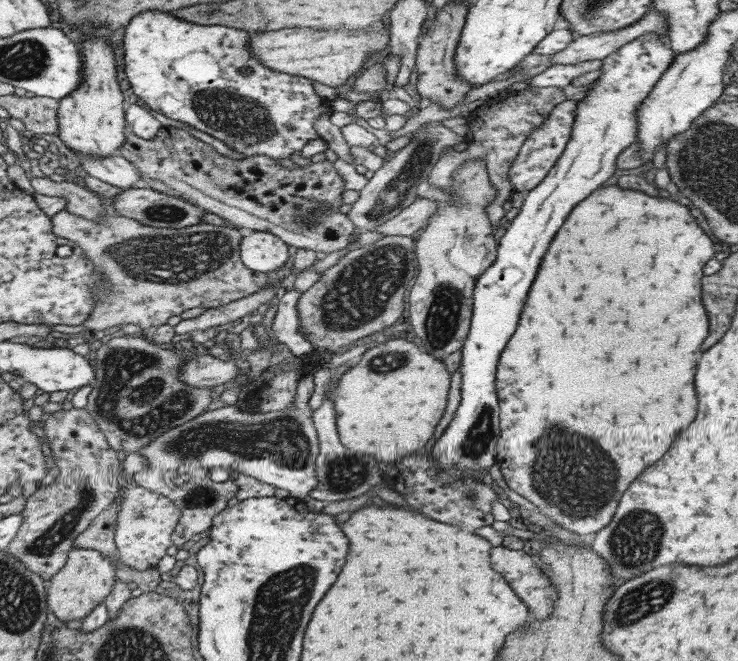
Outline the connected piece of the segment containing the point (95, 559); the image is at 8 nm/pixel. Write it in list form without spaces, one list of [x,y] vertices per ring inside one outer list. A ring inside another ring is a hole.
[[[73,548],[67,552],[67,560],[61,569],[48,581],[49,590],[47,590],[46,606],[52,611],[53,615],[59,621],[70,624],[72,621],[81,621],[88,616],[93,608],[96,608],[100,602],[104,602],[107,594],[111,592],[116,583],[114,567],[110,560],[104,554],[91,549]]]

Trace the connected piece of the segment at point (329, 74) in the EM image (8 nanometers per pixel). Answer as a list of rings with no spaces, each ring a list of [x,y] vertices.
[[[379,21],[359,29],[315,30],[307,27],[249,33],[249,55],[265,67],[291,75],[309,78],[325,86],[337,88],[347,84],[365,62],[387,49],[388,24]]]

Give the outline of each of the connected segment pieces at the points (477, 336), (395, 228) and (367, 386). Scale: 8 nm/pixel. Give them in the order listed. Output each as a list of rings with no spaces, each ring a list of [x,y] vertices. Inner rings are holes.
[[[647,33],[623,46],[615,52],[607,54],[601,60],[600,75],[591,84],[585,97],[577,101],[576,114],[573,121],[570,138],[565,148],[558,153],[557,159],[553,160],[551,169],[547,175],[542,178],[541,182],[527,191],[522,205],[519,210],[514,211],[509,219],[509,227],[505,234],[501,236],[496,245],[496,257],[493,259],[491,266],[487,267],[475,283],[472,292],[472,311],[469,321],[469,330],[467,331],[465,342],[460,348],[461,358],[459,375],[461,375],[461,400],[459,406],[453,413],[453,418],[444,428],[441,436],[435,440],[431,446],[431,458],[437,462],[437,482],[447,483],[455,482],[461,474],[477,477],[481,472],[487,472],[493,462],[495,462],[495,446],[499,438],[499,403],[497,403],[497,393],[495,393],[495,366],[499,360],[499,354],[507,344],[508,338],[511,338],[519,320],[519,310],[523,308],[523,302],[527,298],[527,292],[531,288],[533,276],[539,268],[539,260],[543,258],[547,244],[571,212],[571,208],[581,202],[585,196],[589,196],[599,184],[603,184],[615,169],[615,160],[619,153],[626,149],[636,140],[636,121],[634,113],[638,110],[643,98],[647,97],[649,90],[653,88],[655,82],[663,75],[663,71],[669,68],[671,60],[674,58],[674,52],[669,46],[666,46],[668,40],[659,38],[657,34]]]
[[[418,197],[399,211],[391,220],[375,226],[373,231],[387,236],[415,236],[427,224],[427,218],[435,214],[437,200]]]
[[[407,338],[372,344],[357,364],[338,376],[337,388],[331,394],[324,393],[324,398],[333,402],[335,430],[345,448],[391,463],[419,450],[431,438],[445,410],[449,374],[441,362],[433,360],[420,347]]]

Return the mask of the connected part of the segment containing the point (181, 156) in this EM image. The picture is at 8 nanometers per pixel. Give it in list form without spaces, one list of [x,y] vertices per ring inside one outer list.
[[[128,128],[124,132],[125,141],[116,154],[131,162],[140,173],[139,180],[143,188],[159,191],[173,197],[195,204],[195,206],[217,214],[230,223],[233,228],[250,228],[252,231],[267,232],[279,238],[285,245],[295,248],[325,253],[337,252],[343,248],[356,249],[358,238],[351,238],[353,225],[342,208],[341,193],[343,182],[336,174],[331,162],[324,160],[309,164],[304,168],[288,168],[280,166],[275,160],[266,158],[263,154],[247,156],[242,160],[231,160],[209,144],[189,136],[181,128],[159,128],[151,141],[145,141],[131,135]]]

